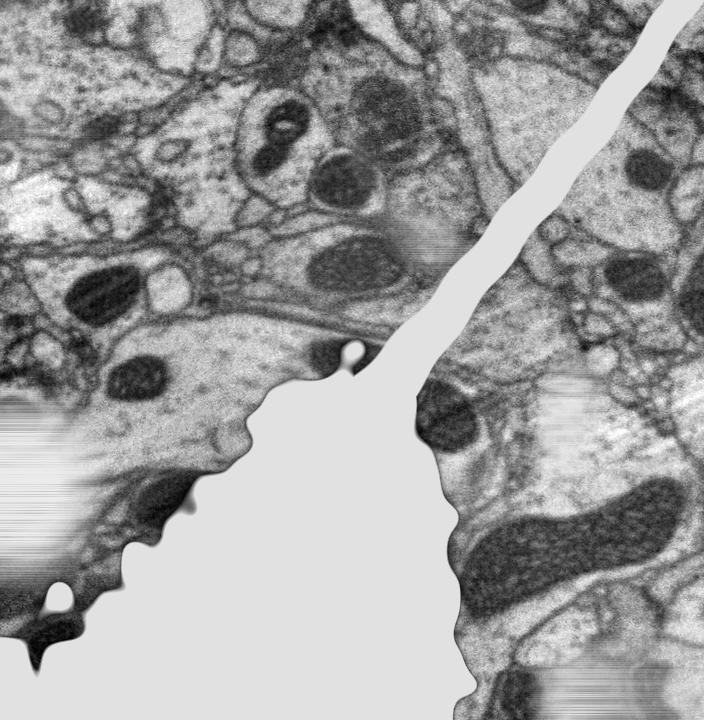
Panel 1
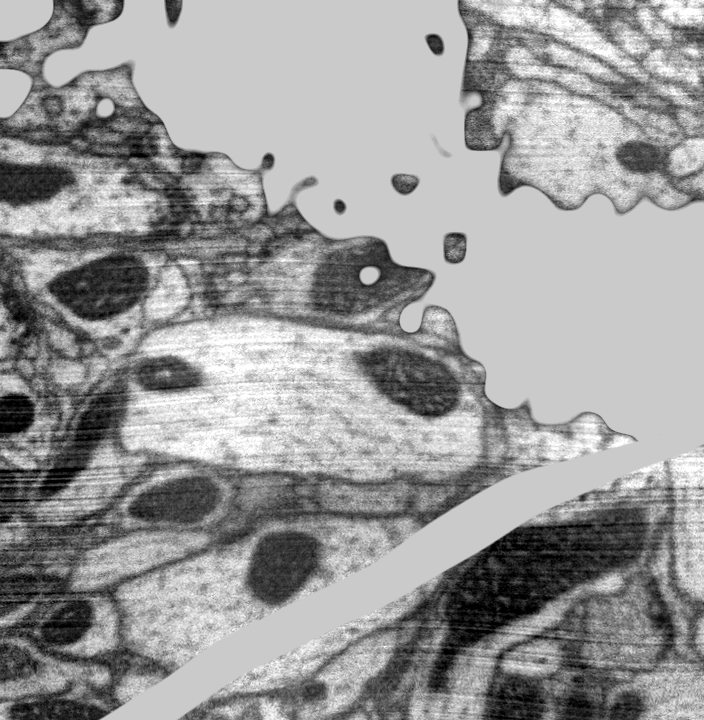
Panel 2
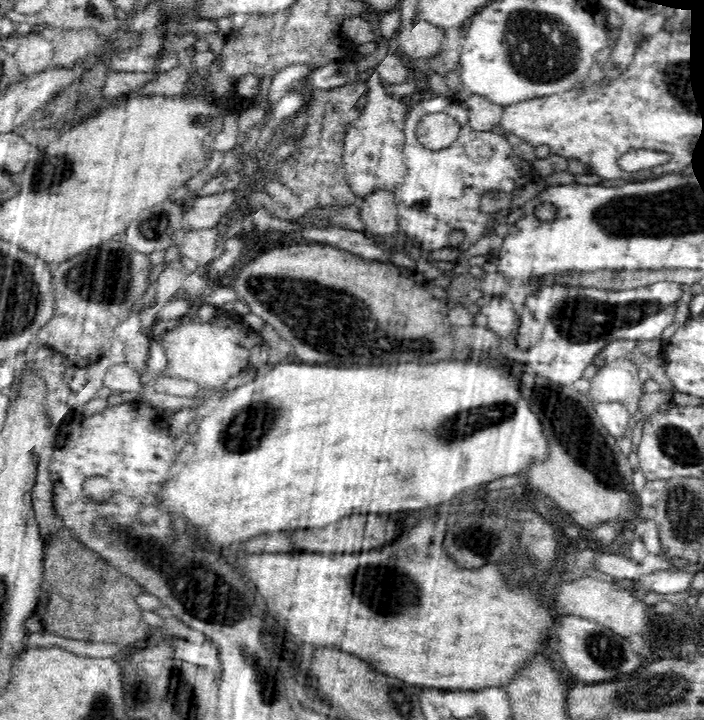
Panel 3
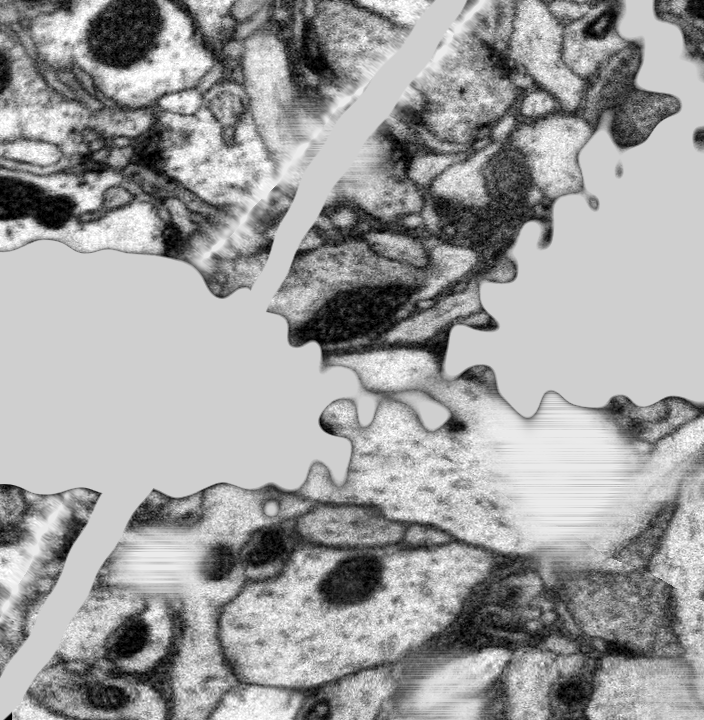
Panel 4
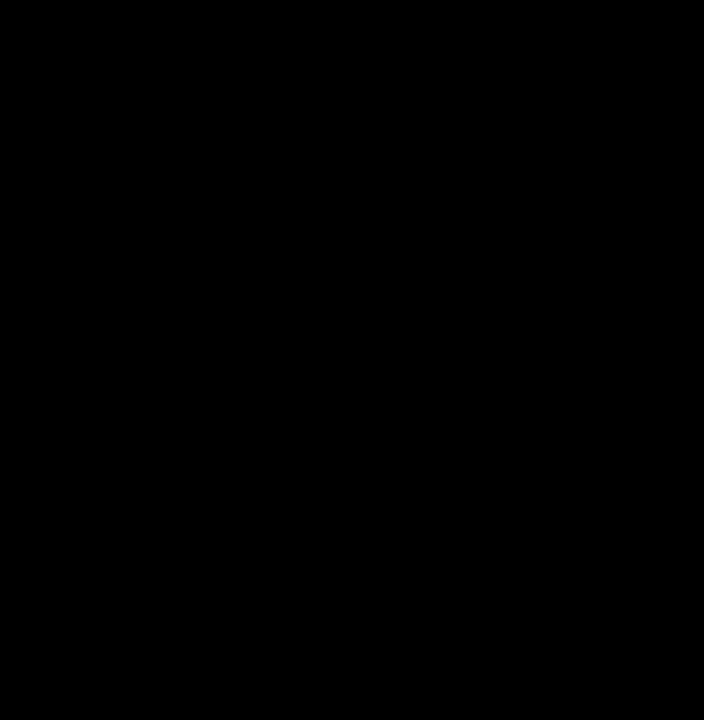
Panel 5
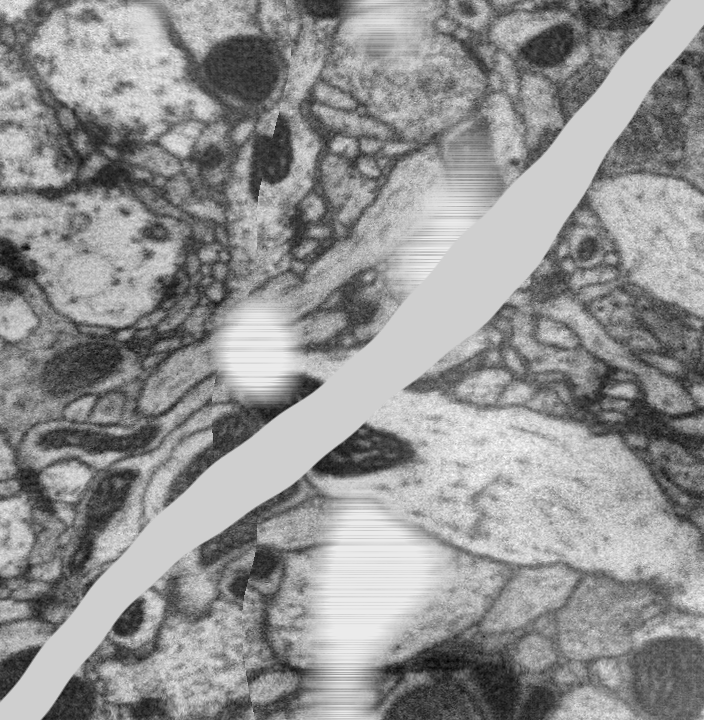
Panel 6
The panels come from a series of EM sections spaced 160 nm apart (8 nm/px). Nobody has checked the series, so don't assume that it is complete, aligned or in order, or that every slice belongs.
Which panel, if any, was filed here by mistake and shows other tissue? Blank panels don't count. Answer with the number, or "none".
none

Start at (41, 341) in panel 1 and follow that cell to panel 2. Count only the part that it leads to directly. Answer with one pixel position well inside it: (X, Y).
(69, 375)

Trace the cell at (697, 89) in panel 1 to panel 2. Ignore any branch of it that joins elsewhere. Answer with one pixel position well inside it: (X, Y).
(662, 35)

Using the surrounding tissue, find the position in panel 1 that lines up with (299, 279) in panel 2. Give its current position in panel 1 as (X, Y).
(281, 279)

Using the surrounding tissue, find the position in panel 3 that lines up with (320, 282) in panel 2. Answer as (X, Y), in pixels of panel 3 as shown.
(362, 315)

